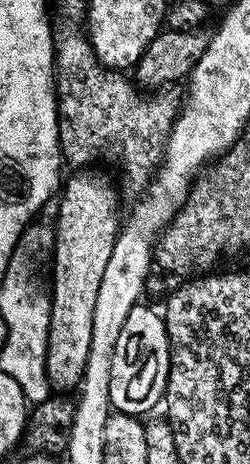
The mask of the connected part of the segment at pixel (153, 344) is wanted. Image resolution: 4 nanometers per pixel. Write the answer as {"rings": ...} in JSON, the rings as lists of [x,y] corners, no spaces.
{"rings":[[[137,306],[131,310],[116,341],[112,354],[110,403],[117,411],[127,412],[130,416],[145,417],[154,407],[163,403],[166,395],[166,379],[170,373],[170,339],[166,333],[166,321],[150,308]]]}

